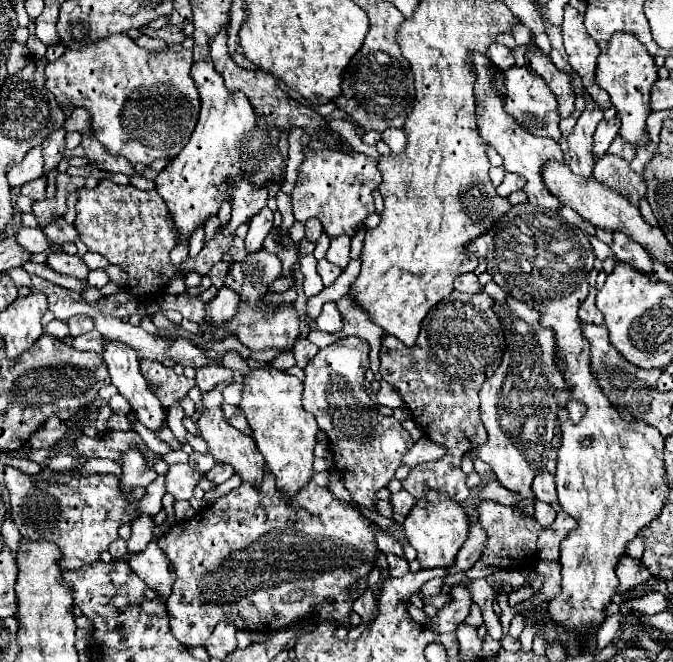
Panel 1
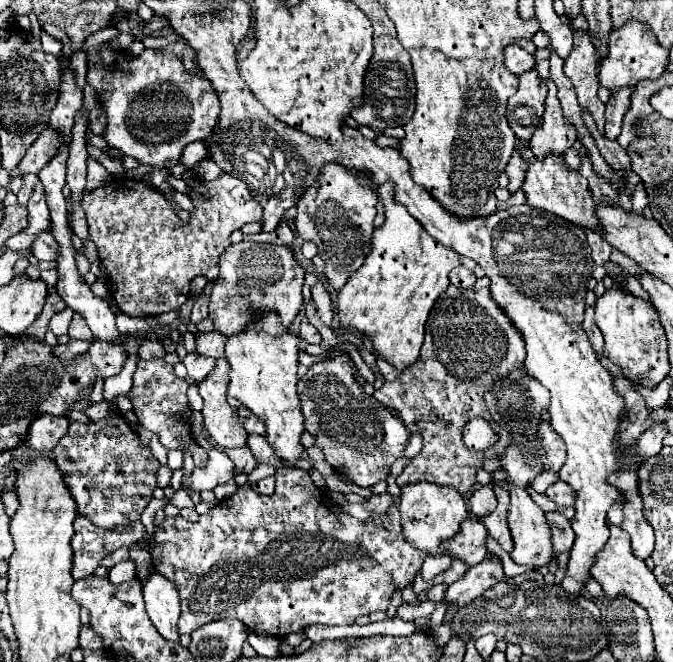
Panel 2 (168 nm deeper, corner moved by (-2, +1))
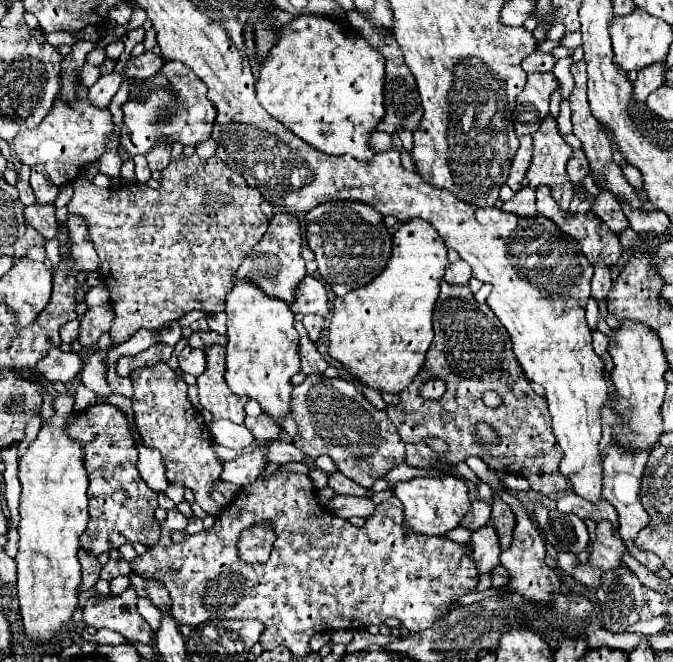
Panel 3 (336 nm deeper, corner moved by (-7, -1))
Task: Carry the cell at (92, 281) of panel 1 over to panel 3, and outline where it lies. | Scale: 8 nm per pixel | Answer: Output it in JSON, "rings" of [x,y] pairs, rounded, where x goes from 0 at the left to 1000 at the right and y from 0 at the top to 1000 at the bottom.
{"rings":[[[149,427],[149,431],[137,434],[137,437],[125,446],[125,455],[128,455],[131,464],[137,464],[137,461],[160,461],[160,458],[163,458],[163,446],[160,446],[158,431]]]}

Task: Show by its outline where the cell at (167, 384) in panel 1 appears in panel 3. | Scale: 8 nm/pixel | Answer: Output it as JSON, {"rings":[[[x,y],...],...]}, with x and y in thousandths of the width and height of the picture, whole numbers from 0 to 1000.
{"rings":[[[247,548],[196,560],[193,573],[199,585],[199,639],[211,672],[238,681],[247,705],[247,724],[253,730],[285,739],[291,760],[306,775],[324,778],[330,766],[312,751],[312,745],[318,742],[318,730],[327,727],[333,699],[315,678],[315,657],[303,639],[303,630],[279,606],[279,582]]]}

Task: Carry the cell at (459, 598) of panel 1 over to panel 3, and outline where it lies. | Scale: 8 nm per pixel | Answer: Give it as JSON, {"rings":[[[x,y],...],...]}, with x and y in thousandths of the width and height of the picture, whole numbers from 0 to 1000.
{"rings":[[[722,790],[719,796],[713,796],[710,802],[701,805],[698,823],[704,832],[704,847],[707,847],[710,866],[728,866],[734,856],[743,853],[743,844],[740,844],[743,820],[740,820],[740,808],[737,808],[731,790]]]}

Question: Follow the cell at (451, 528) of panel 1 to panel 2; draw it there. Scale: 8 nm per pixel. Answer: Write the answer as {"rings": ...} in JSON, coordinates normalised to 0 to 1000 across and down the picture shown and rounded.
{"rings":[[[611,730],[599,736],[593,772],[605,817],[611,817],[620,829],[629,829],[634,838],[661,838],[658,820],[676,811],[685,799],[685,790],[697,781],[688,751],[673,736],[658,736],[649,730]]]}

